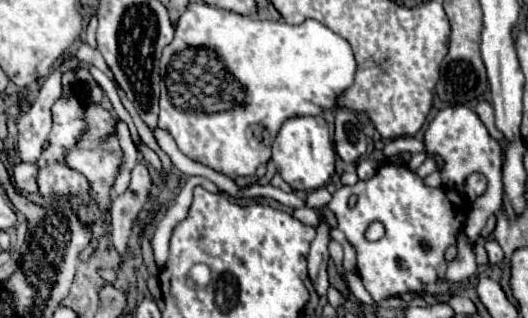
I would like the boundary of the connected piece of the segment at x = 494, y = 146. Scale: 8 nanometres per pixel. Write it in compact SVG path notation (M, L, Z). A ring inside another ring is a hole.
M464 105L446 107L444 111L440 111L424 135L424 145L426 145L428 157L432 153L438 153L444 159L444 169L440 173L442 173L442 181L446 187L454 187L454 189L462 187L464 179L476 171L486 175L486 179L488 179L486 195L478 197L478 207L476 207L476 211L472 211L474 217L468 217L466 227L464 227L464 233L470 235L472 241L478 239L482 227L486 225L488 215L498 213L502 207L502 149L500 149L500 145L494 139L490 139L484 123L478 119L478 115ZM488 195L490 195L492 205L488 203Z

